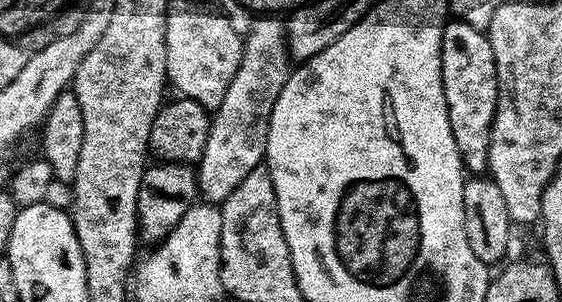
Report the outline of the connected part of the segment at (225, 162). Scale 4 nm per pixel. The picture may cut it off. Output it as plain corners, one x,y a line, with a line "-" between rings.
260,16
253,21
250,32
244,38
242,64
238,66
238,72
230,82
222,104
211,115
210,136
206,136
206,152
202,152
198,163
198,190
203,197
204,194
208,197
205,199
209,203
223,204
230,192
234,192
234,188
238,188
238,184
246,178
247,173
265,161
268,153
270,116
274,112
278,92
282,92
290,73
288,44
284,41
284,22
276,18
279,17

